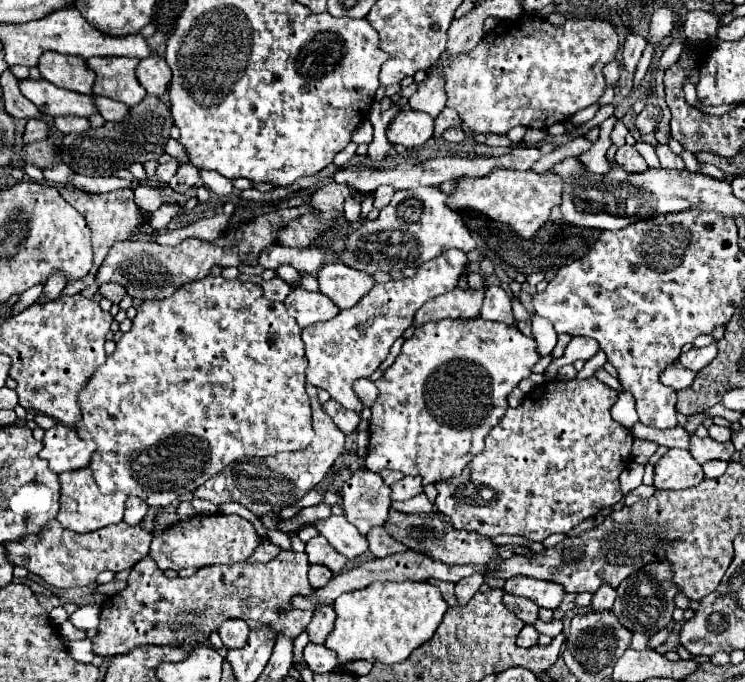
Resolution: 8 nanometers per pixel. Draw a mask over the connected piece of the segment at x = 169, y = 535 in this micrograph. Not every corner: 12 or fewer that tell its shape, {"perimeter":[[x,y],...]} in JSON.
{"perimeter":[[236,514],[154,536],[160,570],[244,562],[262,540]]}

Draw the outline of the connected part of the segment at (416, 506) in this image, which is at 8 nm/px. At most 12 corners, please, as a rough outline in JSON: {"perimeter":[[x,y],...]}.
{"perimeter":[[422,492],[406,502],[392,502],[398,512],[428,514],[432,502]]}

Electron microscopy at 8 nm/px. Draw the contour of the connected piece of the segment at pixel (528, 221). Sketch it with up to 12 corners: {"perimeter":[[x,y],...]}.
{"perimeter":[[494,168],[446,206],[532,238],[562,202],[556,172]]}

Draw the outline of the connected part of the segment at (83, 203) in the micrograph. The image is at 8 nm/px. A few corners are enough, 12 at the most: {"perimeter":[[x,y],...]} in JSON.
{"perimeter":[[60,188],[60,196],[92,230],[94,266],[62,294],[94,282],[110,246],[142,226],[132,188],[86,194]]}

